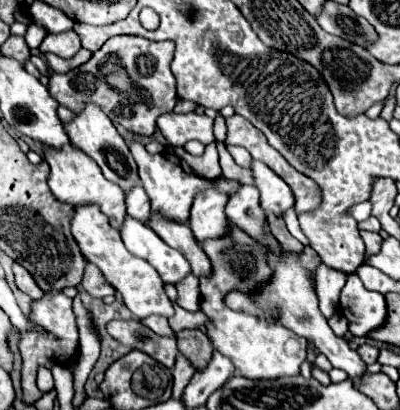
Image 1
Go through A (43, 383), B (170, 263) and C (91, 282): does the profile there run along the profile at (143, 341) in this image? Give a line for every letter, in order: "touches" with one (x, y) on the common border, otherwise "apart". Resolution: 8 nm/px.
A: apart
B: apart
C: apart

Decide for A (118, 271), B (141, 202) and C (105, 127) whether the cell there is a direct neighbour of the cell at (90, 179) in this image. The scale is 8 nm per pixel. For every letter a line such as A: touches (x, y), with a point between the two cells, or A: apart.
A: touches (100, 211)
B: touches (125, 203)
C: touches (98, 167)

